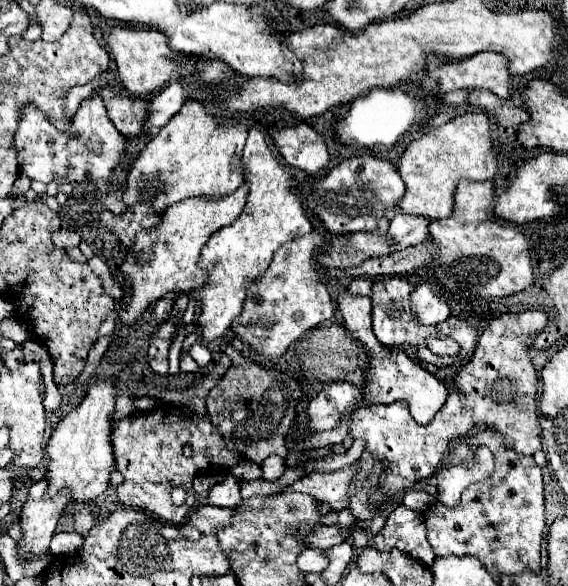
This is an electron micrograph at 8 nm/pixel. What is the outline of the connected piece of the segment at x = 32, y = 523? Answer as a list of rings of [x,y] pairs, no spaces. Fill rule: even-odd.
[[[64,489],[54,497],[44,493],[40,499],[32,499],[22,505],[20,527],[24,533],[24,539],[18,541],[22,555],[48,553],[50,537],[54,535],[58,519],[64,513],[66,505],[70,503],[70,497],[72,497],[70,491]]]

